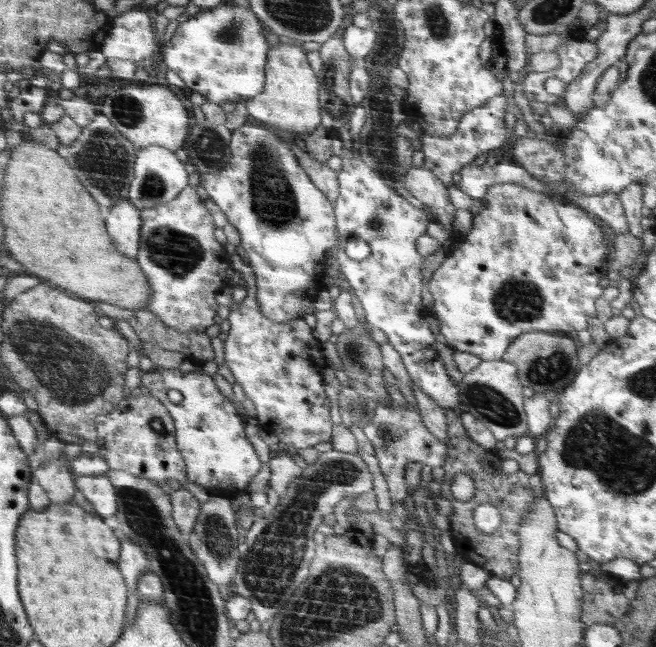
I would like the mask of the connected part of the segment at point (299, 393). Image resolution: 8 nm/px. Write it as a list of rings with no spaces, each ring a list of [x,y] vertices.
[[[237,254],[230,255],[229,261],[234,278],[244,280],[247,294],[241,304],[232,306],[228,315],[230,331],[224,341],[225,364],[246,397],[255,404],[259,427],[274,432],[280,442],[297,450],[330,440],[330,400],[326,398],[322,384],[326,360],[320,342],[313,336],[313,329],[306,325],[304,315],[298,315],[288,323],[274,323],[268,319],[261,310],[258,284],[251,265],[244,263]]]

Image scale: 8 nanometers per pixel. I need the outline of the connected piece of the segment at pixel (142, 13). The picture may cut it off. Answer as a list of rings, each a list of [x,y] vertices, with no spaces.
[[[134,6],[113,19],[113,29],[108,35],[102,54],[108,57],[141,62],[154,58],[158,46],[152,18],[145,7]]]

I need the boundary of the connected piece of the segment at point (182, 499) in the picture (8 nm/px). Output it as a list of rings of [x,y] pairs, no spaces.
[[[182,479],[178,490],[171,490],[171,501],[173,502],[173,518],[177,523],[179,530],[183,530],[184,534],[191,534],[194,528],[196,518],[198,518],[198,510],[200,510],[200,502],[192,496],[186,487],[187,479]]]

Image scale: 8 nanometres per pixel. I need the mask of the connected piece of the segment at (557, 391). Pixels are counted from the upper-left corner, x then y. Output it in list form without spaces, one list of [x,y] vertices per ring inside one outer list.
[[[525,333],[511,343],[504,356],[506,362],[512,362],[519,368],[519,380],[524,387],[535,394],[560,396],[581,370],[577,356],[576,344],[569,336],[558,336],[553,333]]]

